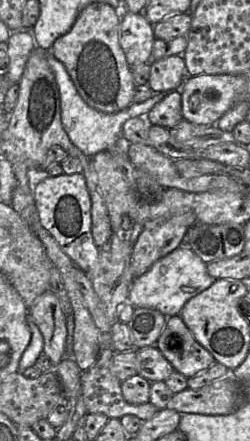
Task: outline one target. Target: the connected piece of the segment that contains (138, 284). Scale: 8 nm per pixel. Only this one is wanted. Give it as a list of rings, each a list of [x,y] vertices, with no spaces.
[[[180,246],[155,262],[151,268],[133,281],[128,301],[136,307],[155,309],[167,318],[179,315],[183,306],[193,297],[208,289],[216,280],[207,272],[207,264],[187,246]]]

